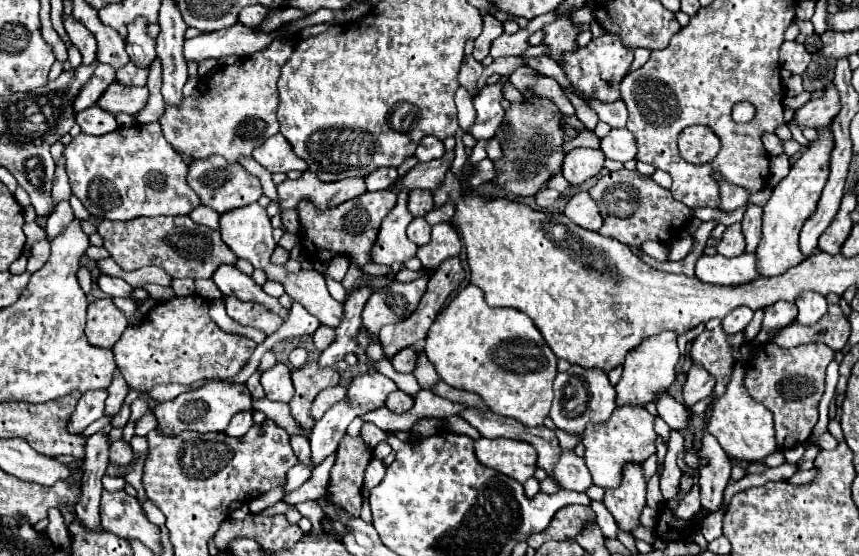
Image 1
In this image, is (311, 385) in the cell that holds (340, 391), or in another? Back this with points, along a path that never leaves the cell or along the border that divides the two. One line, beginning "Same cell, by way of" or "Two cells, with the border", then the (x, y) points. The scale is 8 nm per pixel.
Two cells, with the border (315, 421), (313, 418), (310, 418), (310, 408), (316, 396), (327, 387), (339, 385)

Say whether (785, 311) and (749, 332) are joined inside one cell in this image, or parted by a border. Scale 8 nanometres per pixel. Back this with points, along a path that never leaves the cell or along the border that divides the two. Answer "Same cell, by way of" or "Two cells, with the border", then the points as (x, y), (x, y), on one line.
Two cells, with the border (753, 344), (753, 341), (755, 340), (756, 336), (758, 336), (758, 334), (760, 333), (760, 330), (762, 329), (762, 322), (764, 320), (763, 309)

